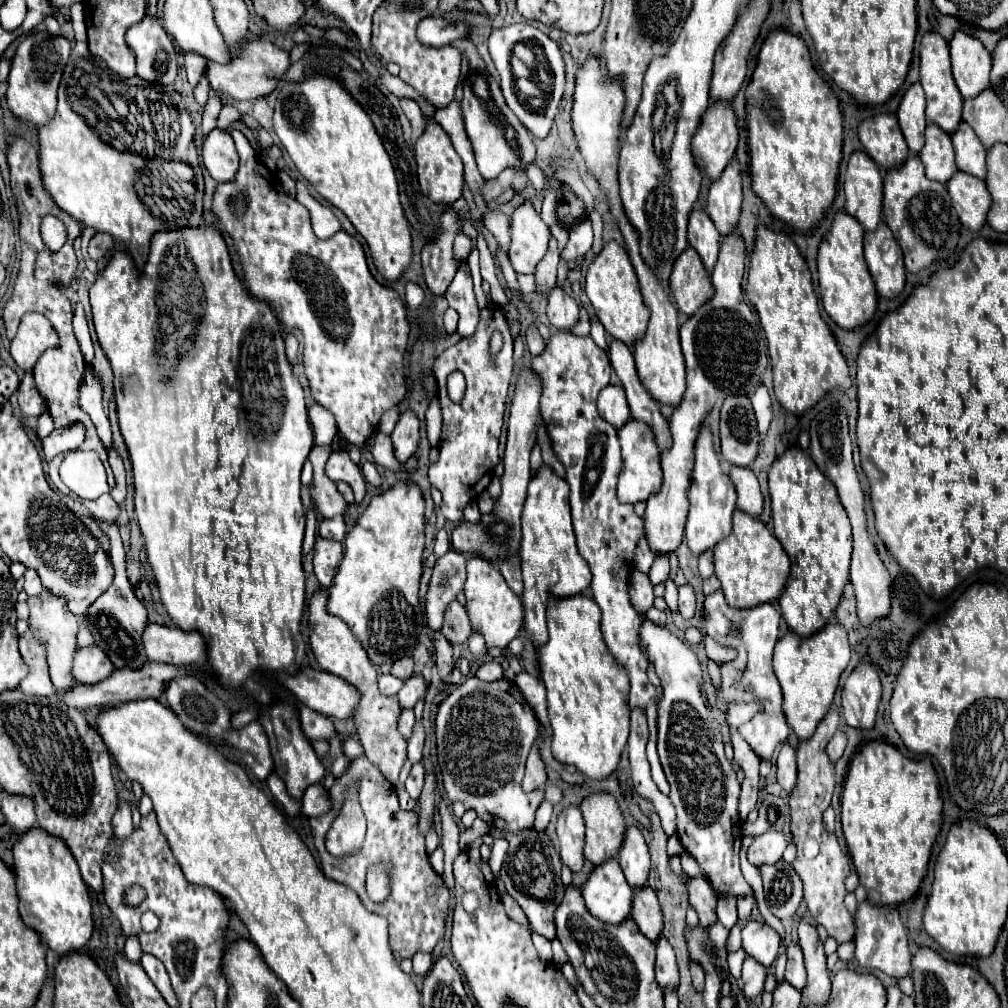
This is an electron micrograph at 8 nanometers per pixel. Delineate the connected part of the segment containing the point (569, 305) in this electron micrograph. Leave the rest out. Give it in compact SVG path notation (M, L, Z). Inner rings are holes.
M554 288L548 296L548 308L546 308L548 320L558 330L568 330L578 320L578 302L566 294L562 288Z

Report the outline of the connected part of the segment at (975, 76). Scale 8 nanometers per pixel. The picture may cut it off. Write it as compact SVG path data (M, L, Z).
M956 32L950 42L952 72L962 98L976 98L976 94L990 88L992 56L980 40Z

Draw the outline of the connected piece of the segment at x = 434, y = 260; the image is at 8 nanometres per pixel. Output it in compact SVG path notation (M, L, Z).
M448 208L442 214L442 228L436 242L428 242L422 250L422 270L424 270L424 282L428 290L434 296L444 296L456 270L458 262L452 254L452 242L454 236L462 230L460 218L452 208Z

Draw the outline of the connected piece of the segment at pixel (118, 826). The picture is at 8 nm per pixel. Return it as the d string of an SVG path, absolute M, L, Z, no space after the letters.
M118 796L118 810L116 816L112 816L112 828L116 836L130 836L132 834L132 816L130 816L130 804Z

